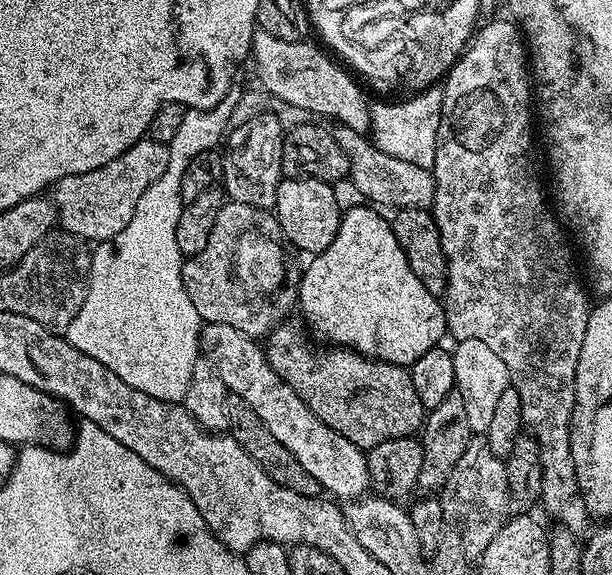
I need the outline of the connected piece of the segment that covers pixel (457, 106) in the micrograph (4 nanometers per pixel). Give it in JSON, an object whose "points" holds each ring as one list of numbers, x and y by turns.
{"points":[[483,27,478,29,481,38,472,37,467,45,467,53,463,57,456,59,452,63,446,77,445,83,442,85,443,105,441,106,441,122,437,130,437,150,435,151,435,200,431,203,429,209,432,216,437,222,437,230,441,234,441,250,445,254,445,262,447,263,447,286,443,289,441,303,443,313,447,319,447,331,454,337,456,341,476,340,477,342,485,342,485,346,489,346,489,350,494,350,501,358,501,362,505,362,507,367,507,378,510,387,517,390,517,394,521,398,521,418,524,425,531,428,530,435,536,444,539,445,539,500,541,504,547,507,547,512,553,519,559,520,560,525,566,526,572,532,582,533,583,523,589,520,589,513,585,502,583,501,583,492,579,489,577,482,577,472,573,470,573,456,571,454,571,443,569,442,569,434,571,433,571,415,575,409,575,375,577,374,577,358,581,358,581,342,585,342,585,330,587,329,587,318,589,315,589,303,587,304,587,292,583,289,583,284,579,281,579,276,575,273,575,260,571,257,571,248,567,245,567,240,563,237,565,233,564,225,561,223,560,217,553,211,552,205,549,203,549,196,543,193,543,184,539,181,539,173,541,172,538,163,529,166,529,162,525,158,515,158,511,156,511,152,505,152,505,146,501,146,501,142,509,144,507,148,513,148,513,136,521,136,523,138,523,146,527,146,528,138,533,135,533,118,525,118,525,110,523,110,523,100,525,94,533,94,533,92,525,92,525,81,529,79,529,72,521,72,521,66,515,66,515,76,509,76,511,66,489,66,489,32]]}

